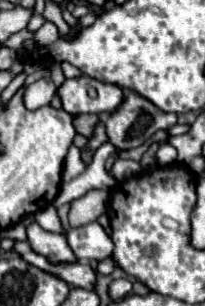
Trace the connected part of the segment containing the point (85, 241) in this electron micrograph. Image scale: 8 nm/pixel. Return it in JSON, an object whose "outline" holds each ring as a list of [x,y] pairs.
{"outline":[[[94,221],[86,227],[68,231],[68,245],[72,247],[78,261],[104,261],[114,259],[114,241],[110,235]]]}

